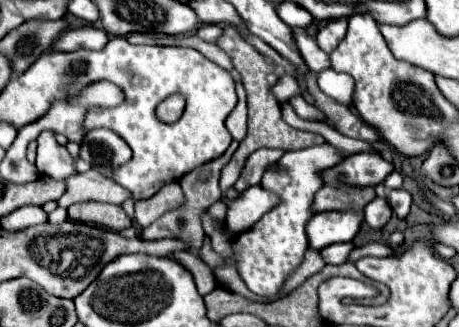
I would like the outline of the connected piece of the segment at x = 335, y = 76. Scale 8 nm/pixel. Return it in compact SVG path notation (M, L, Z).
M327 69L317 75L317 83L319 83L319 89L327 97L331 97L333 101L337 101L343 107L351 107L351 103L353 103L351 99L353 99L353 91L355 91L353 77Z

